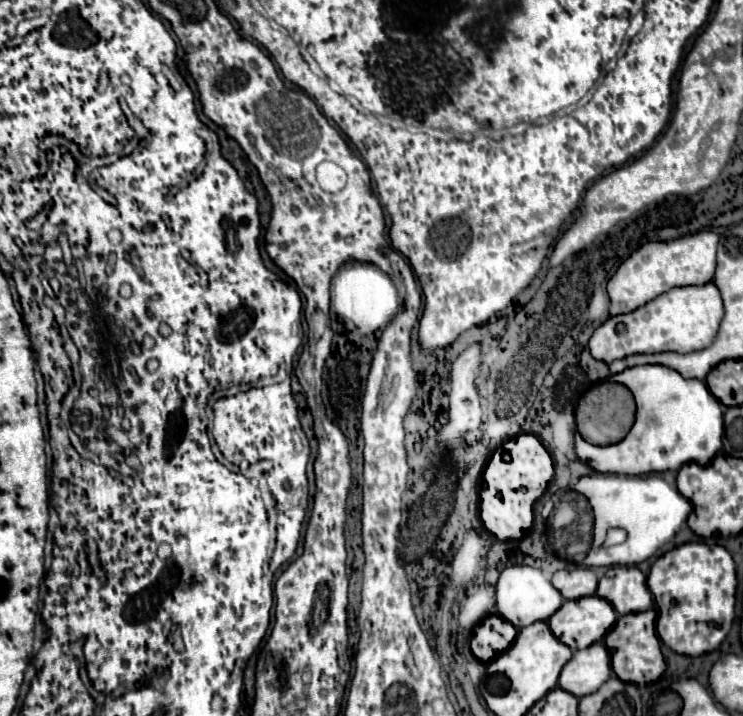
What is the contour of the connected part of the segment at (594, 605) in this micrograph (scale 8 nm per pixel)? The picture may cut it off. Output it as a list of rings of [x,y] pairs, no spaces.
[[[599,596],[567,600],[551,618],[551,632],[569,648],[581,650],[601,642],[617,622],[615,608]]]

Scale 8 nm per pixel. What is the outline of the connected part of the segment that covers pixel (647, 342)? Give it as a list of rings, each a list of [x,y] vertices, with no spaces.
[[[715,284],[703,286],[683,286],[673,288],[649,304],[637,308],[635,312],[611,316],[605,324],[601,324],[591,340],[589,350],[593,358],[611,364],[617,358],[625,358],[631,354],[655,354],[655,352],[695,352],[707,348],[719,330],[723,318],[723,302]]]

